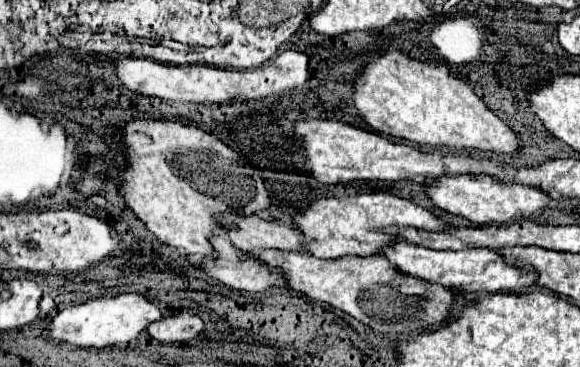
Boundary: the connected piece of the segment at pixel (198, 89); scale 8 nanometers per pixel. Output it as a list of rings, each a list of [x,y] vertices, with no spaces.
[[[288,49],[272,59],[262,69],[240,71],[240,69],[220,69],[210,65],[166,65],[152,59],[122,59],[116,65],[120,81],[142,95],[170,99],[170,101],[190,101],[190,103],[228,103],[232,99],[264,99],[280,95],[286,89],[302,87],[310,79],[308,55]]]

